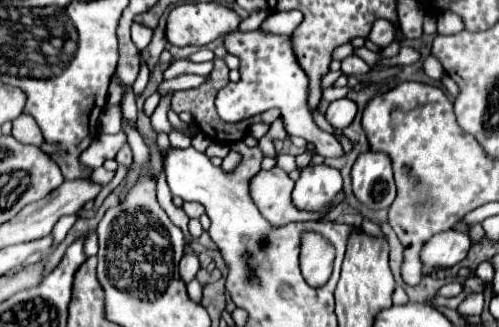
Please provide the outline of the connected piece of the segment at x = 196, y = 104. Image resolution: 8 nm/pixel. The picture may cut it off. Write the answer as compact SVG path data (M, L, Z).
M215 59L215 67L213 67L213 71L211 71L209 79L207 79L201 87L197 87L197 89L177 91L177 93L173 95L173 111L175 111L175 113L179 113L179 111L187 111L187 113L191 113L191 115L193 115L193 119L195 119L195 123L199 125L199 129L201 129L209 139L219 141L219 143L235 143L235 141L241 141L241 139L245 137L247 127L249 127L253 121L255 121L255 123L257 123L257 121L273 123L273 119L277 119L277 117L279 117L279 111L277 111L277 109L271 109L271 111L265 111L265 113L261 113L261 115L257 115L257 117L245 119L245 121L241 121L241 123L227 123L227 121L219 119L219 115L217 115L217 111L215 111L213 101L215 101L217 91L219 91L221 87L225 87L227 83L229 83L229 67L225 65L225 61L223 61L223 59Z

